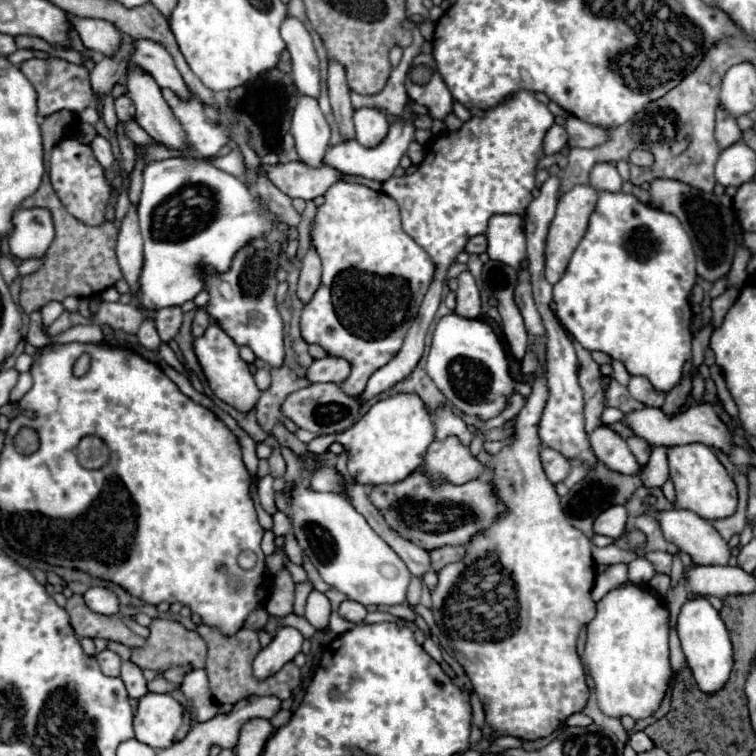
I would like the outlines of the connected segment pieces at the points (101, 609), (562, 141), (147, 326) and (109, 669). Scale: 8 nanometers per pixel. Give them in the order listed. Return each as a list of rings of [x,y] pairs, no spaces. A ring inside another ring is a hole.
[[[94,586],[88,588],[84,594],[88,608],[96,614],[118,614],[118,598],[110,588]]]
[[[554,124],[554,126],[548,130],[546,138],[544,138],[544,146],[546,146],[544,152],[546,152],[546,154],[556,154],[556,152],[560,152],[560,150],[566,146],[566,140],[568,140],[566,128],[560,126],[560,124]]]
[[[144,322],[142,326],[140,326],[140,330],[138,330],[138,340],[140,340],[140,344],[144,344],[146,348],[150,348],[150,350],[158,350],[158,346],[160,346],[160,338],[158,338],[158,334],[156,334],[156,326],[154,326],[154,322]]]
[[[106,648],[104,652],[98,652],[98,654],[96,654],[96,660],[98,660],[98,664],[100,664],[100,668],[102,668],[102,672],[104,672],[106,676],[120,676],[122,660],[120,660],[118,654],[114,654],[112,650]]]

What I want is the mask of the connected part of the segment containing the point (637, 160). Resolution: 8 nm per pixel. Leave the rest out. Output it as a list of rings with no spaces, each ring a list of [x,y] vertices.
[[[632,150],[630,156],[628,156],[628,160],[632,164],[636,164],[636,166],[650,166],[652,164],[652,154],[648,154],[644,150]]]

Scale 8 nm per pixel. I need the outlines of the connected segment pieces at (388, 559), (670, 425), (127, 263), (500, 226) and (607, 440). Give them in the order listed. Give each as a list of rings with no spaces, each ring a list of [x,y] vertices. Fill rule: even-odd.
[[[302,478],[290,490],[290,496],[288,518],[292,532],[324,582],[364,606],[392,606],[406,602],[406,588],[412,578],[406,564],[370,528],[364,516],[356,512],[356,508],[352,508],[352,504],[342,494],[316,492],[310,488],[310,480]]]
[[[694,404],[684,412],[676,412],[668,416],[660,408],[642,408],[642,410],[632,410],[624,414],[624,424],[632,428],[632,432],[640,438],[644,438],[650,446],[678,446],[678,444],[692,444],[692,442],[702,442],[710,448],[720,448],[722,452],[730,450],[732,438],[726,428],[726,424],[718,418],[716,410],[712,404]]]
[[[130,204],[122,220],[118,244],[116,244],[116,256],[118,256],[118,264],[122,268],[124,280],[130,284],[130,290],[134,294],[138,288],[138,276],[142,268],[142,234],[138,226],[136,204]]]
[[[516,214],[492,216],[488,220],[486,240],[488,240],[486,252],[488,252],[490,260],[518,268],[520,260],[526,258],[524,218],[516,216]]]
[[[608,426],[596,428],[590,436],[590,444],[592,444],[596,458],[602,464],[606,464],[608,468],[622,472],[622,474],[638,474],[640,472],[640,464],[632,456],[626,442],[616,432],[612,432]]]

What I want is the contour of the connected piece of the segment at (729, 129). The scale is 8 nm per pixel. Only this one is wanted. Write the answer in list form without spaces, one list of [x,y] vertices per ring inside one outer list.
[[[718,106],[718,110],[716,110],[716,140],[718,140],[718,144],[722,148],[728,148],[734,142],[738,142],[740,136],[742,136],[742,132],[736,126],[736,118]]]

